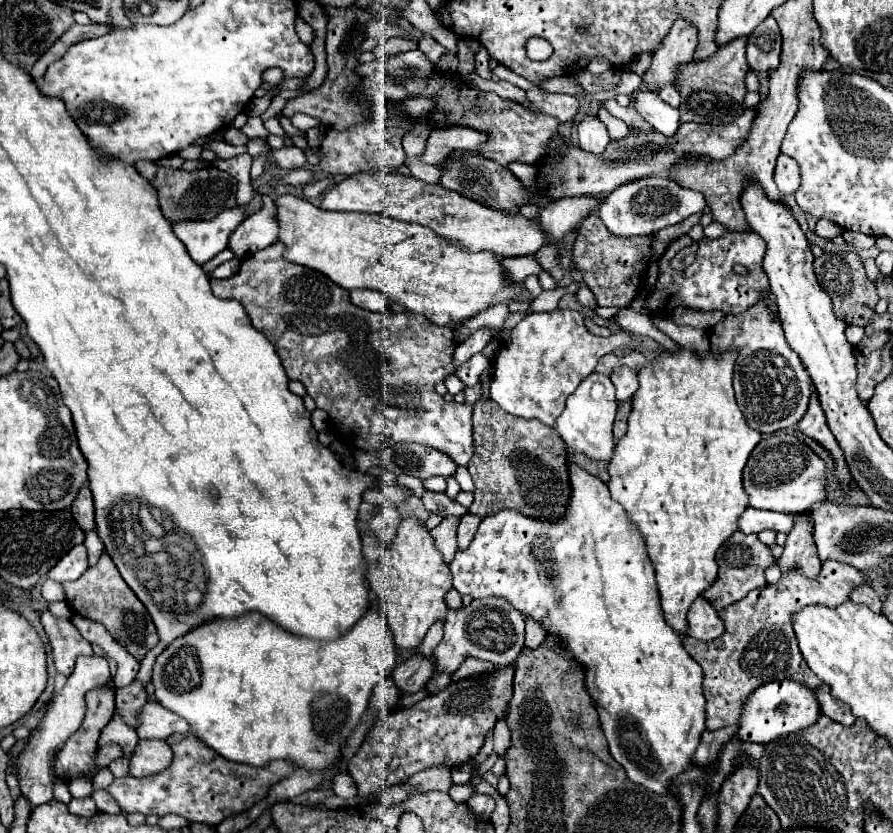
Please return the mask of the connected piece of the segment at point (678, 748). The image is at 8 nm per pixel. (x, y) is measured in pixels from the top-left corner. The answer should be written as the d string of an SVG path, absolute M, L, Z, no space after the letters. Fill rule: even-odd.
M571 464L569 470L571 470L573 494L571 494L571 502L569 502L565 518L557 524L549 524L549 522L533 520L533 518L529 518L521 512L515 512L515 510L501 510L501 512L495 512L495 514L483 518L481 524L479 524L479 530L477 530L477 536L473 538L469 548L465 548L465 552L457 552L453 562L451 562L453 586L461 594L469 594L473 598L487 598L487 596L507 598L513 604L513 608L517 608L521 614L539 620L549 634L559 634L563 638L563 646L585 666L587 690L591 692L593 700L597 702L601 728L603 728L605 738L609 742L611 756L625 768L631 782L645 786L649 792L659 792L663 796L671 796L673 778L689 768L691 758L693 758L693 754L695 754L695 750L701 742L701 736L707 730L705 728L705 696L703 696L703 688L701 688L703 672L701 672L701 666L685 652L677 632L671 626L665 624L661 604L659 604L659 592L657 592L657 584L655 584L655 570L653 570L653 566L647 558L645 542L641 540L641 534L637 532L637 528L627 520L623 506L611 500L605 482L587 474L585 470L581 470L575 464Z

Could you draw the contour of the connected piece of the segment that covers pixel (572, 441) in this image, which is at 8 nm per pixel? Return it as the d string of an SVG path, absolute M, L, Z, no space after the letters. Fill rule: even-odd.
M593 372L567 398L565 410L555 420L555 430L561 434L571 452L583 452L591 460L611 460L615 452L615 436L613 436L615 412L617 412L617 400L609 376Z

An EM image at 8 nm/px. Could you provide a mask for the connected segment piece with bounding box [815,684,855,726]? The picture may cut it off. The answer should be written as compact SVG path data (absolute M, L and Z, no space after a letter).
M825 684L819 690L815 690L815 694L817 694L817 700L821 704L821 712L825 716L829 716L831 720L841 722L845 726L855 722L855 716L849 712L849 706L841 704L841 700L833 700L833 696L829 696L829 688L825 688Z

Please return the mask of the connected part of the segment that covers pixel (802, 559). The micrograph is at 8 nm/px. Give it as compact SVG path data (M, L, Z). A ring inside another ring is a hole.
M799 516L793 530L787 534L785 550L777 560L783 574L801 570L809 580L815 580L821 572L821 564L817 558L817 548L813 542L813 524L807 516Z

